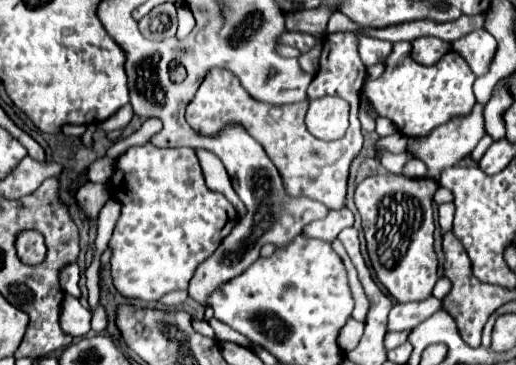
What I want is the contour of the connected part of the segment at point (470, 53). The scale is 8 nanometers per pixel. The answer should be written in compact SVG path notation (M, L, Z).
M483 28L453 42L453 50L459 52L467 60L467 64L471 66L475 76L481 76L487 72L487 64L491 62L493 54L495 54L495 46L497 46L495 38L489 36L487 30L483 30Z

